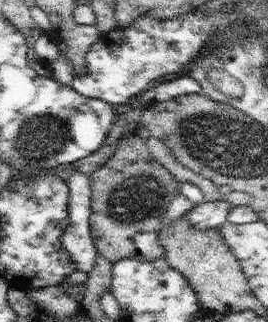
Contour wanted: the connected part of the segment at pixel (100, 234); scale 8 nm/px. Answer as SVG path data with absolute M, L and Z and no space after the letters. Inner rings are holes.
M143 134L121 137L113 156L90 175L92 199L90 215L91 240L99 254L109 261L136 257L155 261L166 257L158 234L161 219L170 202L177 196L178 181L153 160L146 148Z

